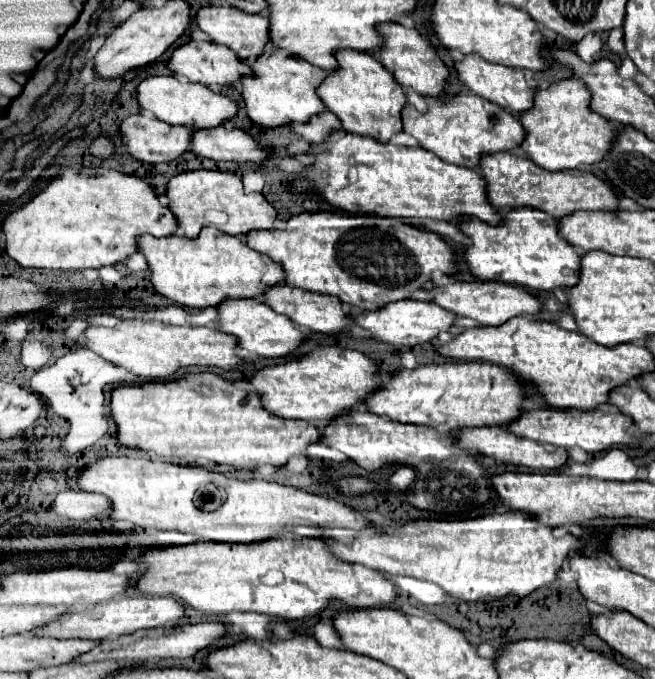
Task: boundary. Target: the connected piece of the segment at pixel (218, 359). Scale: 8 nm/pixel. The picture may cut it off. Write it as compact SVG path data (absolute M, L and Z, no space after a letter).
M130 317L122 319L112 329L102 325L90 325L86 327L84 337L86 337L86 349L150 381L172 379L184 373L186 371L184 367L194 367L194 365L198 367L214 365L222 369L232 369L238 363L242 363L242 359L234 353L236 339L212 327L182 327L182 325L166 325L156 319Z

